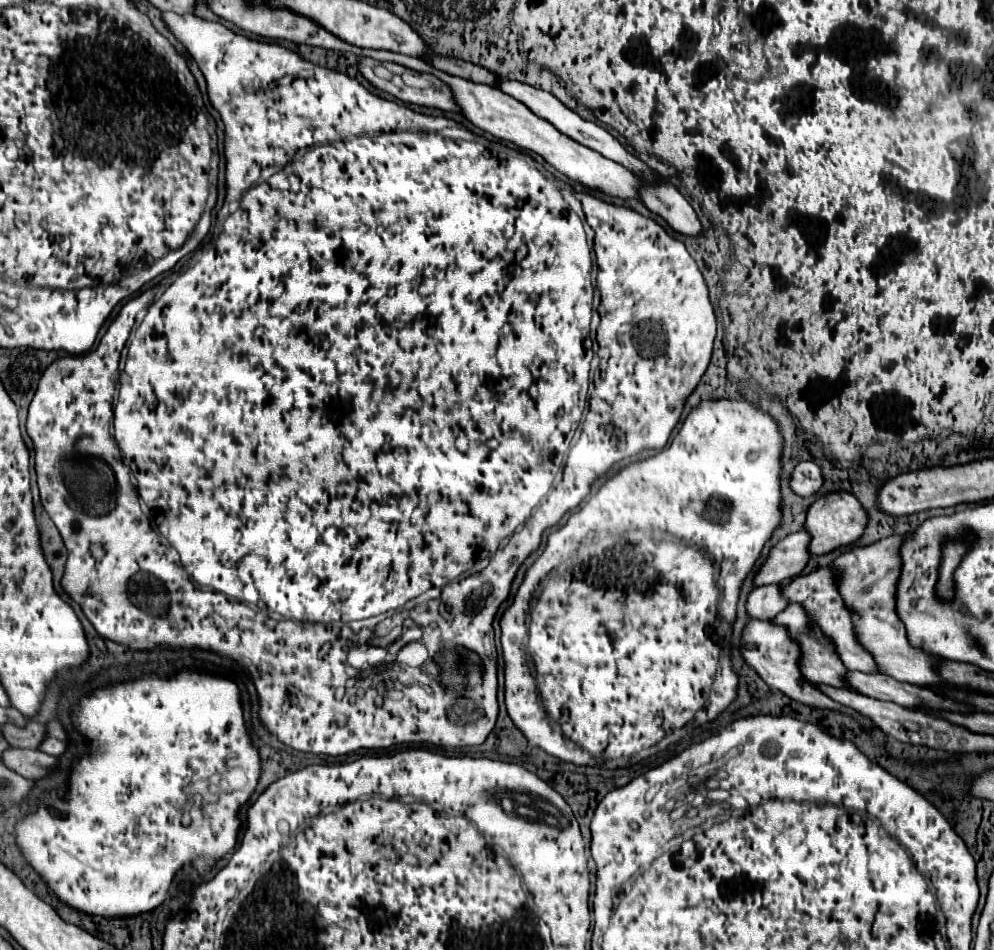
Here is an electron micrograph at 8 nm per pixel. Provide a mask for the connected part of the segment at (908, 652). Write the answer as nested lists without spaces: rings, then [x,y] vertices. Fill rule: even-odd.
[[[890,536],[870,546],[856,546],[848,552],[842,552],[828,566],[842,576],[840,596],[844,598],[844,606],[852,610],[852,618],[856,618],[856,634],[860,634],[860,642],[864,640],[864,646],[868,646],[872,658],[876,658],[880,672],[908,684],[940,686],[942,680],[934,672],[938,656],[930,656],[908,644],[906,630],[894,610],[894,592],[900,576],[900,544],[902,536]]]

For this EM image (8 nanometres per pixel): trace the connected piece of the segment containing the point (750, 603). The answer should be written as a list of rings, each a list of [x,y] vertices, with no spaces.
[[[758,586],[748,594],[746,612],[756,620],[772,620],[786,608],[786,600],[780,594],[780,586]]]

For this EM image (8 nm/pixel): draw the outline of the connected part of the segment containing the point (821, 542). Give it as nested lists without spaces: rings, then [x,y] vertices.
[[[834,492],[834,494],[826,494],[820,496],[806,514],[806,522],[804,522],[804,530],[810,534],[810,544],[808,544],[808,552],[812,556],[818,554],[828,554],[834,548],[842,546],[842,544],[850,544],[856,538],[860,538],[860,534],[864,532],[866,526],[866,512],[862,510],[860,502],[848,494],[848,492]]]

